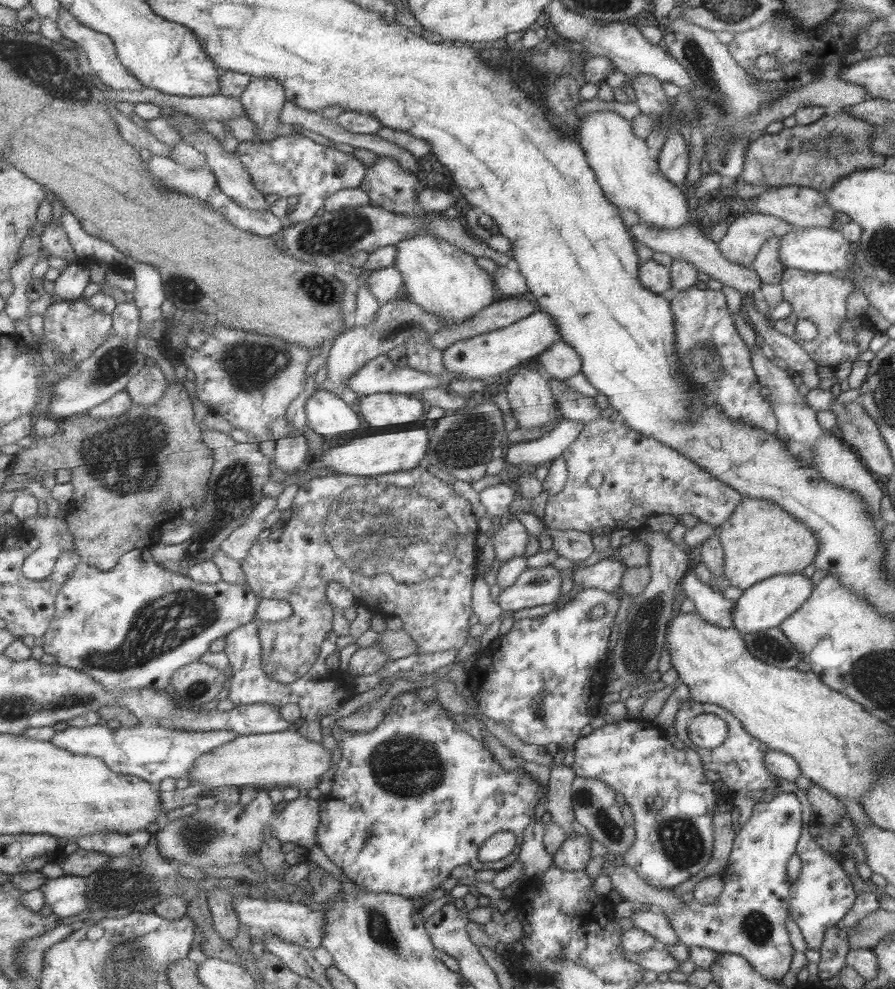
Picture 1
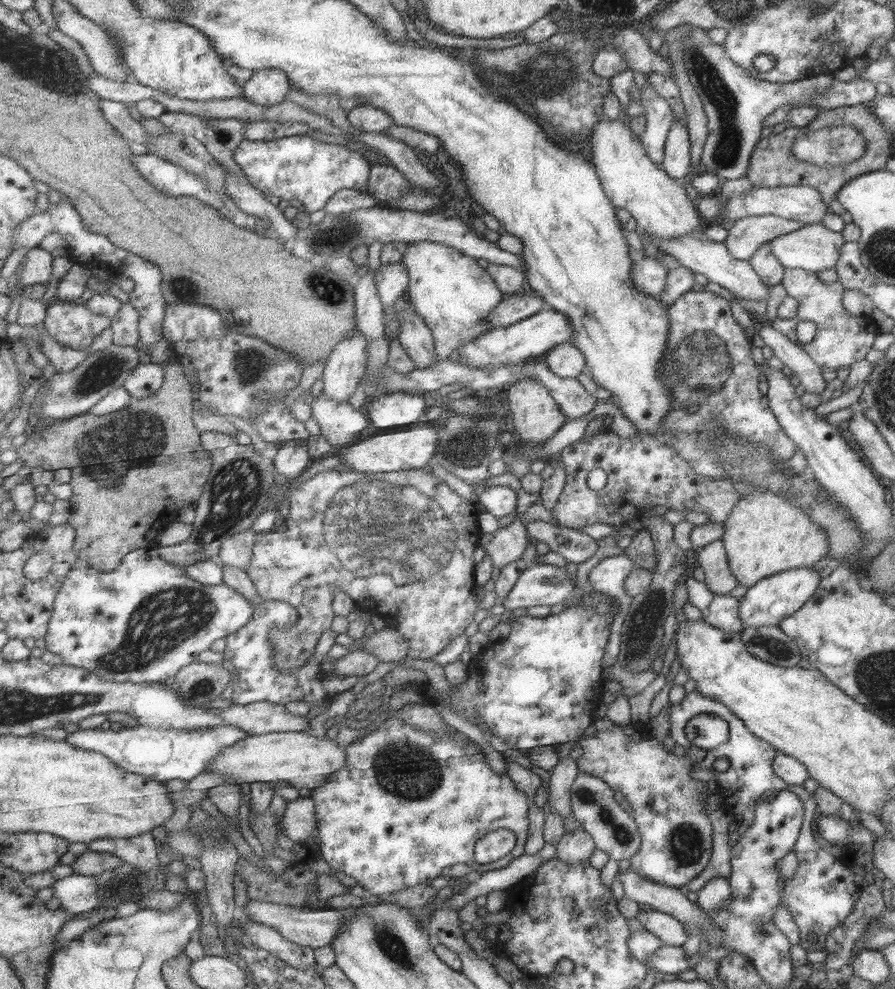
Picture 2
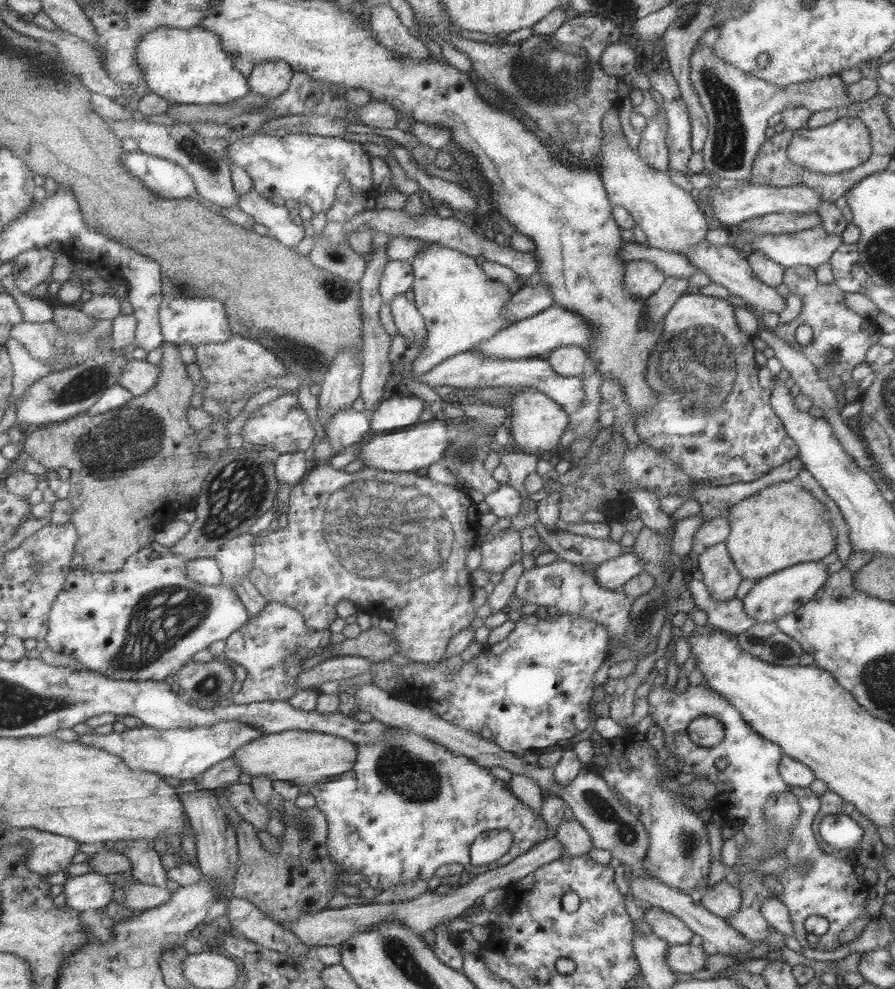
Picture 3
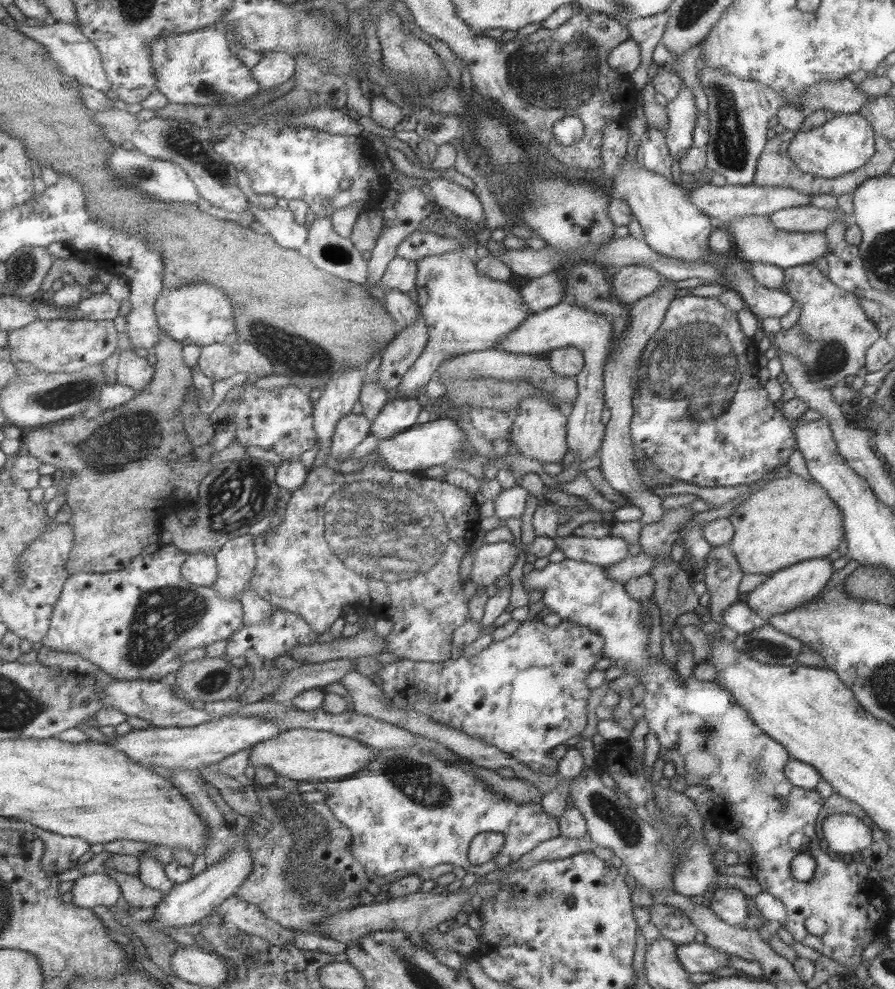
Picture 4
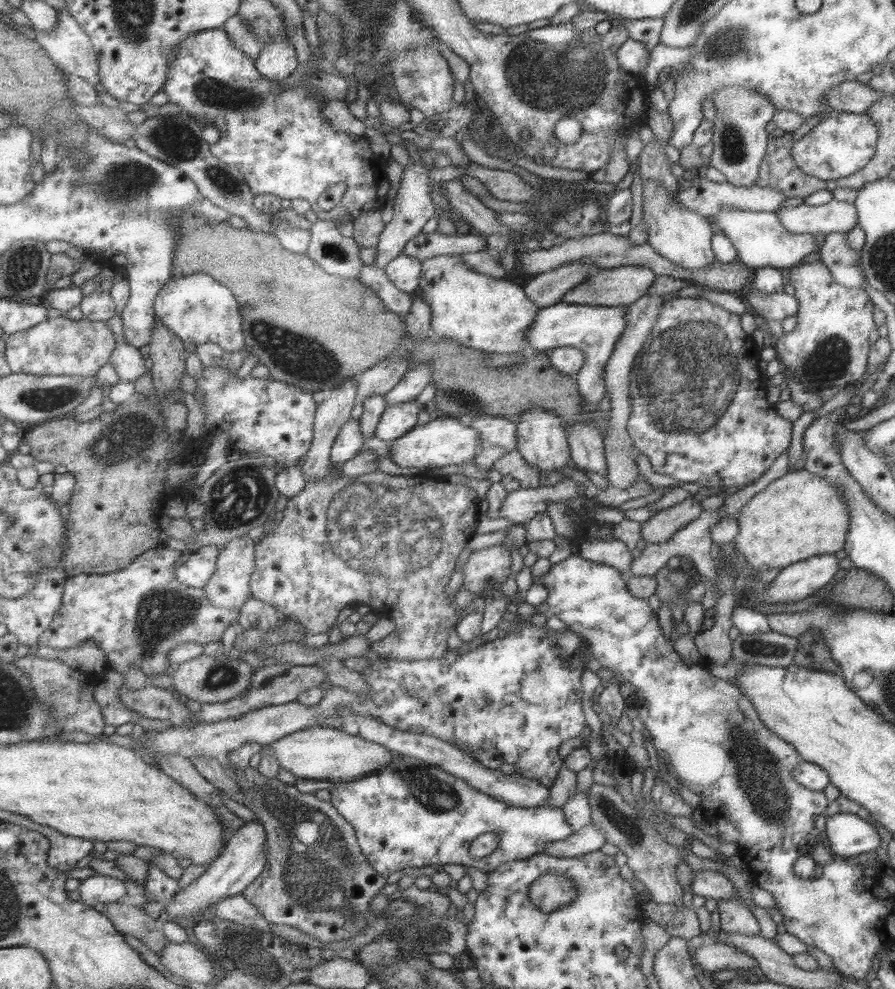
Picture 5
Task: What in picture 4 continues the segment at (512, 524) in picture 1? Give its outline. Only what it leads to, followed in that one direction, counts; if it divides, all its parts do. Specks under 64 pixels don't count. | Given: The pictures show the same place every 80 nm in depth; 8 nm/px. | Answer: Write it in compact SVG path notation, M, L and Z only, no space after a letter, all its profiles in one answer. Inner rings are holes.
M493 542L493 544L482 544L474 552L473 565L470 578L475 582L477 588L486 588L494 584L494 580L507 574L519 554L515 542Z

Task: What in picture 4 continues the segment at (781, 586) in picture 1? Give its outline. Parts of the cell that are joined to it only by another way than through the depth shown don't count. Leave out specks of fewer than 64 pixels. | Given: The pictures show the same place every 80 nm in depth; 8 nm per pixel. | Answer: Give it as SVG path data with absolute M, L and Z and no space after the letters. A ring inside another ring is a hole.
M828 557L810 558L801 562L791 564L788 568L783 568L771 573L767 579L763 580L757 587L749 591L742 599L751 611L768 620L771 616L783 614L794 610L803 603L808 603L813 597L822 592L823 586L831 578L833 570L832 562Z

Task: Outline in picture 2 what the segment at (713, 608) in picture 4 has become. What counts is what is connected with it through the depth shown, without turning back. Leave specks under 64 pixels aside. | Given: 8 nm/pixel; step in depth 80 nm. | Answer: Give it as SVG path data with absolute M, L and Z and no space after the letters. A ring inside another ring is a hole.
M713 540L707 546L699 549L698 566L704 572L704 585L715 594L729 595L729 591L737 586L738 582L729 572L726 553L721 540Z

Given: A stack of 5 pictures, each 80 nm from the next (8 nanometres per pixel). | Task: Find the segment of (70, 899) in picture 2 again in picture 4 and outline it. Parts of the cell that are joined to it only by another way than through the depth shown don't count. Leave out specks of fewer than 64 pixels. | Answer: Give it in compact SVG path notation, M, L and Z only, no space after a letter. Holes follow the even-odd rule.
M107 872L82 875L73 882L72 902L81 908L113 907L122 896L122 886Z

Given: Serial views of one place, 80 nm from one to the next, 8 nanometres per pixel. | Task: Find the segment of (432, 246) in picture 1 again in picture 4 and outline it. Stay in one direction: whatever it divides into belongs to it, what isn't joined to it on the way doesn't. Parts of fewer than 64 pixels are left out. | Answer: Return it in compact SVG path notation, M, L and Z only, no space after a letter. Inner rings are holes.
M453 249L422 258L418 266L417 301L428 326L430 339L392 397L418 396L417 388L425 387L436 376L439 365L448 356L493 349L499 338L511 332L530 315L522 303L520 291L511 287L507 281L492 279L479 272L474 258L468 252Z

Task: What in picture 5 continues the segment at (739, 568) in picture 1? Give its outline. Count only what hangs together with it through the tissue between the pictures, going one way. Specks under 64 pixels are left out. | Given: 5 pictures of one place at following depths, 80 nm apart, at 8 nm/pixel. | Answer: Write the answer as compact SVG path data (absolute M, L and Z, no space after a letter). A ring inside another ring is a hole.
M804 469L789 471L781 478L773 480L761 492L755 494L737 516L739 528L732 547L741 554L748 568L761 572L769 568L782 569L794 562L819 554L834 554L845 546L845 536L849 526L849 509L841 497L841 491L827 483L825 479Z

